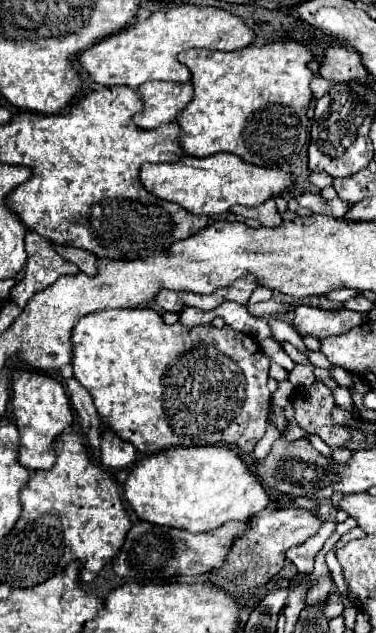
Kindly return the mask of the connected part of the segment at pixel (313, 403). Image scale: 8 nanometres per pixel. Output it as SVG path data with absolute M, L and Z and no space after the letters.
M315 381L311 387L299 387L293 397L297 425L307 433L319 435L333 451L347 447L353 437L347 427L333 423L331 413L335 407L331 389L321 381Z

